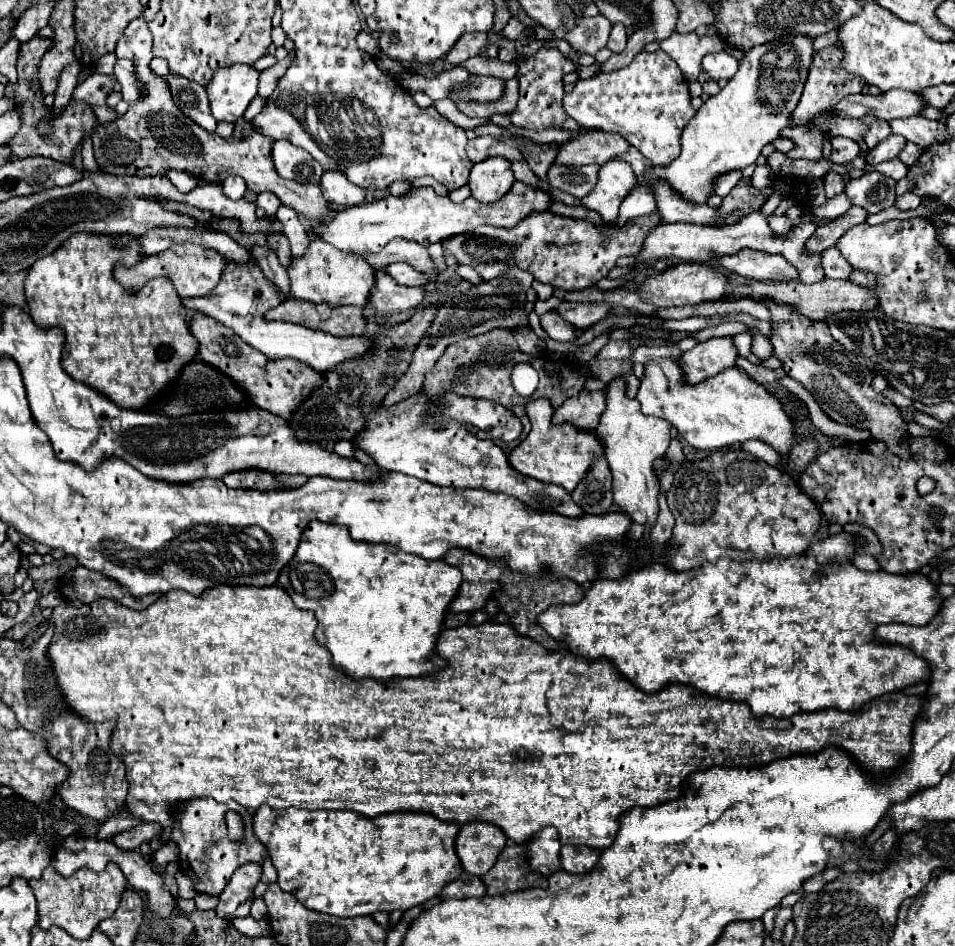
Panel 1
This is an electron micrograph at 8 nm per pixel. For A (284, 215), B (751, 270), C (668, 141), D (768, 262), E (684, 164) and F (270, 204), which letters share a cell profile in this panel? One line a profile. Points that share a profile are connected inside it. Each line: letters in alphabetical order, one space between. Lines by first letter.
A
B D
C
E
F

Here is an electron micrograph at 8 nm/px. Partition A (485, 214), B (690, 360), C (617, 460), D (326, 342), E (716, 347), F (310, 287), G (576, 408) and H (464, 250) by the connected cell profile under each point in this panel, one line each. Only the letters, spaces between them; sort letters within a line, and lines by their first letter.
A
B E
C
D
F
G
H

